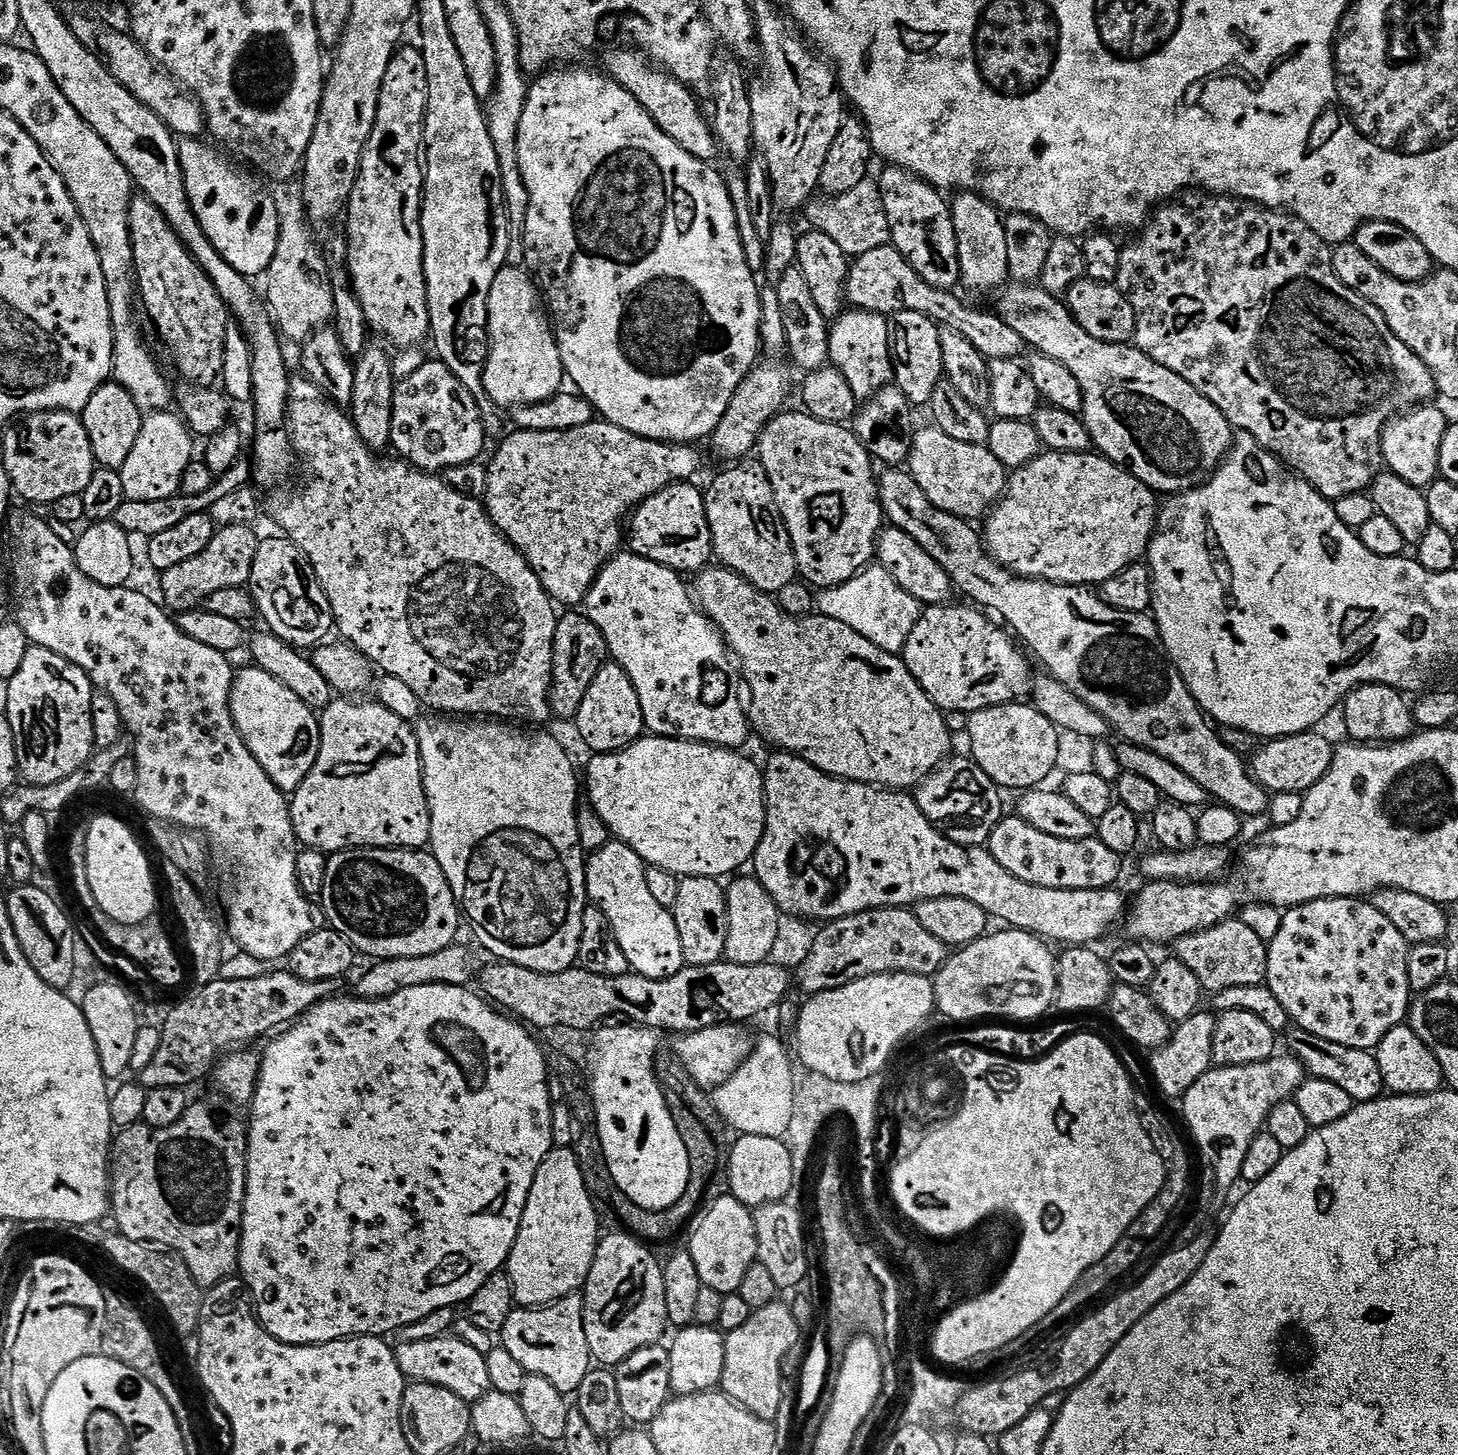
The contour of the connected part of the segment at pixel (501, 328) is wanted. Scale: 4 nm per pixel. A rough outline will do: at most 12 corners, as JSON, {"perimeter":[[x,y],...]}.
{"perimeter":[[500,274],[487,399],[540,406],[566,377],[549,313]]}

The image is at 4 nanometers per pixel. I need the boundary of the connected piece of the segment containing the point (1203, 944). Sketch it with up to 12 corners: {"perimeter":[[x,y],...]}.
{"perimeter":[[1240,918],[1179,937],[1201,989],[1265,973],[1265,945]]}

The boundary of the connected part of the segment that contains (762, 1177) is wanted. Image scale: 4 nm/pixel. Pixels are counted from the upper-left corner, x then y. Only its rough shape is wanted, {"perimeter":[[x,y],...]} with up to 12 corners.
{"perimeter":[[747,1134],[728,1156],[731,1195],[757,1209],[791,1197],[797,1161]]}

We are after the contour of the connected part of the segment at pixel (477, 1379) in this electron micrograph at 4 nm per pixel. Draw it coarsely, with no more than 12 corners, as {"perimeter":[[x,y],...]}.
{"perimeter":[[456,1336],[397,1347],[409,1381],[469,1402],[491,1382],[487,1355]]}

